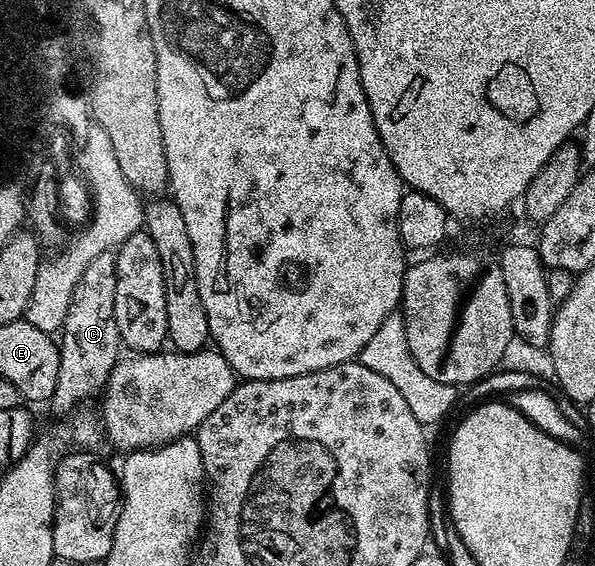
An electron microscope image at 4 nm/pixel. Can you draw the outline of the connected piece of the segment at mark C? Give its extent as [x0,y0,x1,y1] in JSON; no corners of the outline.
[49,251,121,412]

